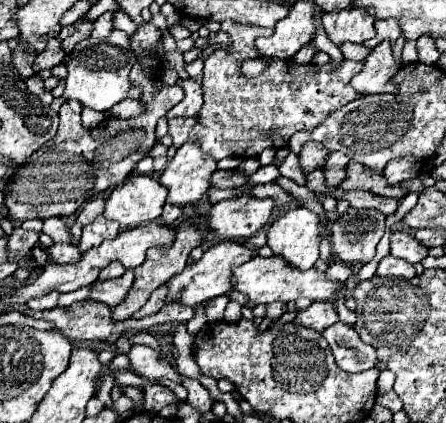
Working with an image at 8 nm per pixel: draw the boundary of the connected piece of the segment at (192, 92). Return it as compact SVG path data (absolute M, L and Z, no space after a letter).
M179 78L175 84L183 88L185 97L167 113L167 118L197 116L201 106L203 106L203 86L201 86L201 82L195 82L193 78L187 78L187 80Z

